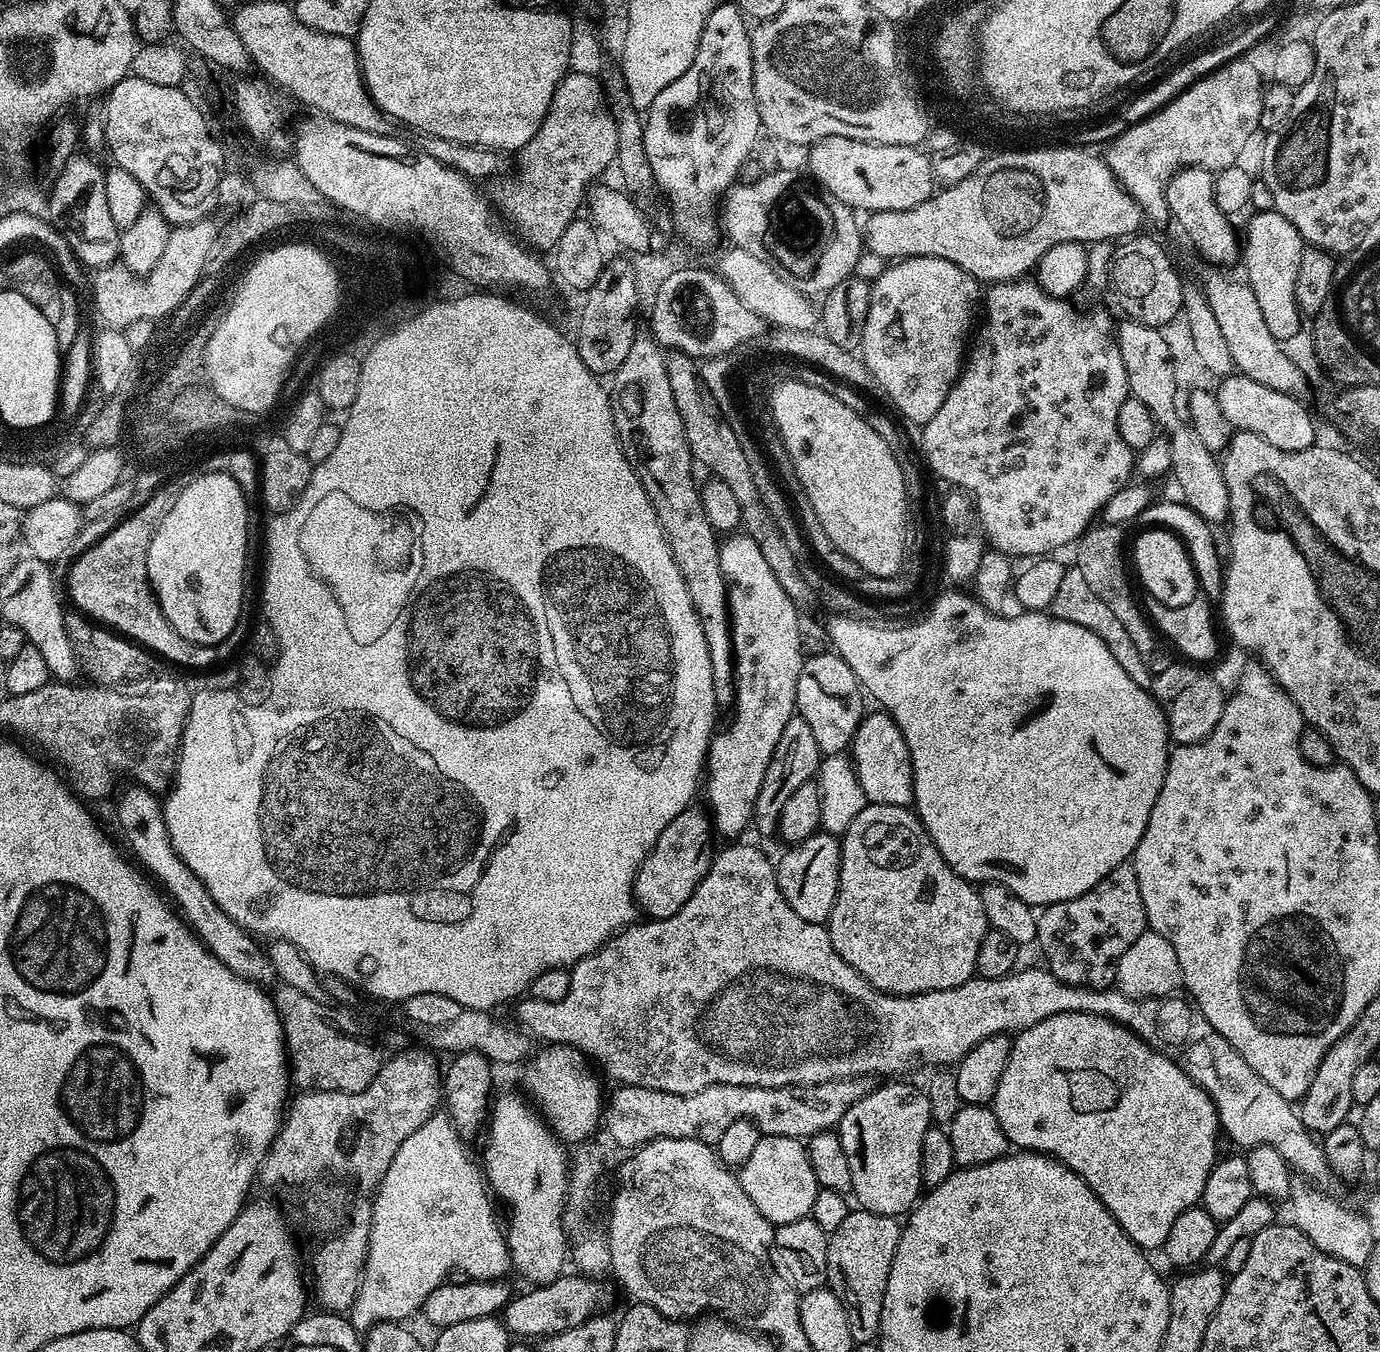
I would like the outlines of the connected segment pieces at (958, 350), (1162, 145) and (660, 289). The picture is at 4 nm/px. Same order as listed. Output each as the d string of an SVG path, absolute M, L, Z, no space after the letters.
M910 256L889 263L884 273L882 273L877 280L871 281L870 285L869 310L858 332L858 355L860 359L866 362L870 374L874 374L877 389L879 389L881 393L884 391L885 394L888 395L889 402L892 403L910 423L916 424L916 426L922 426L926 422L930 422L930 418L934 418L934 414L938 414L938 410L942 407L942 402L946 402L946 394L950 394L954 382L960 376L961 367L966 359L966 341L973 331L972 319L974 319L975 316L977 319L978 305L982 300L981 285L973 276L966 274L966 270L954 266L954 262L946 262L946 258L934 258L933 256Z
M1248 58L1231 59L1177 93L1152 115L1128 126L1107 145L1108 169L1135 198L1149 221L1169 223L1166 186L1181 168L1219 170L1241 159L1244 147L1260 128L1265 87Z
M673 267L669 277L655 285L654 292L650 335L665 349L685 352L693 358L722 356L735 353L736 348L750 343L765 331L765 321L745 306L742 298L738 298L738 294L734 294L711 267Z

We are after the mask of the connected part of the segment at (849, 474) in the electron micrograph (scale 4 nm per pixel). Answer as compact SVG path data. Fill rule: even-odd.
M782 380L775 386L772 397L768 396L766 400L767 407L772 407L770 420L780 431L788 451L787 459L793 463L795 483L803 488L806 498L810 498L814 514L818 514L818 522L822 522L822 530L826 530L830 542L834 542L842 554L856 563L861 573L869 572L872 578L896 575L905 567L910 501L890 446L869 426L861 413L840 402L834 394L796 380Z

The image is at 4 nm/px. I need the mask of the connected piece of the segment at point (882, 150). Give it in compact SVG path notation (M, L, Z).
M831 136L807 149L807 171L821 188L853 210L865 208L868 214L910 210L934 195L931 162L920 151L911 144L867 144L861 140Z

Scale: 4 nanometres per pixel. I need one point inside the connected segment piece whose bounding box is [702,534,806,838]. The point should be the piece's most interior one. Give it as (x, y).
(765, 621)

